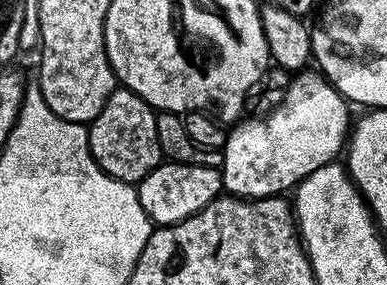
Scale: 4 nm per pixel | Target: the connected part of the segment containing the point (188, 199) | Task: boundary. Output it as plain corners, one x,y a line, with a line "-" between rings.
163,161
158,166
139,179
136,190
140,197
140,205
144,205
144,213
149,217
151,224
166,227
174,223
184,221
188,217
195,215
204,205
208,205
212,200
223,194
222,172
217,166
205,167
204,165
192,165
191,163
172,163

